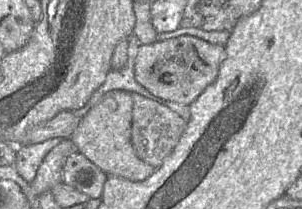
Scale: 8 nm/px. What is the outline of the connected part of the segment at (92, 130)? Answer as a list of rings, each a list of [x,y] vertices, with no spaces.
[[[123,90],[107,92],[79,121],[71,141],[77,151],[104,171],[133,182],[144,181],[157,168],[142,161],[131,144],[132,100],[131,94]]]

